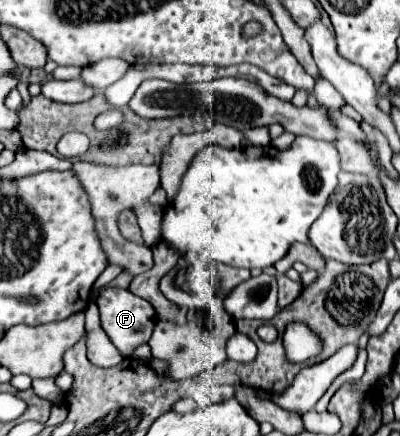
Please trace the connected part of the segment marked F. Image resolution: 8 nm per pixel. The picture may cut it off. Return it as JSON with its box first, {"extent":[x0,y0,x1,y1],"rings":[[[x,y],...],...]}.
{"extent":[95,286,155,358],"rings":[[[105,286],[103,290],[99,290],[99,298],[95,302],[99,306],[101,326],[109,336],[109,340],[115,344],[115,348],[123,354],[123,358],[131,358],[131,352],[135,352],[139,344],[149,342],[155,328],[155,308],[151,302],[131,294],[129,290],[111,288],[111,286]]]}

